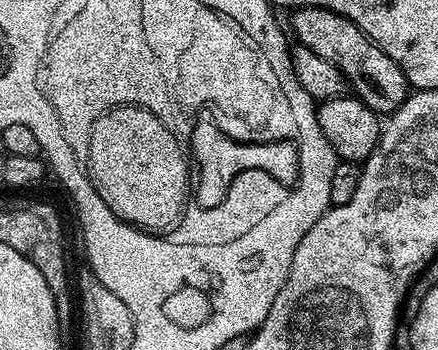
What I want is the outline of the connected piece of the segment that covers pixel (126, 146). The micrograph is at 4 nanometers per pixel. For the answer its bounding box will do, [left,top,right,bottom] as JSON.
[87,105,191,234]

